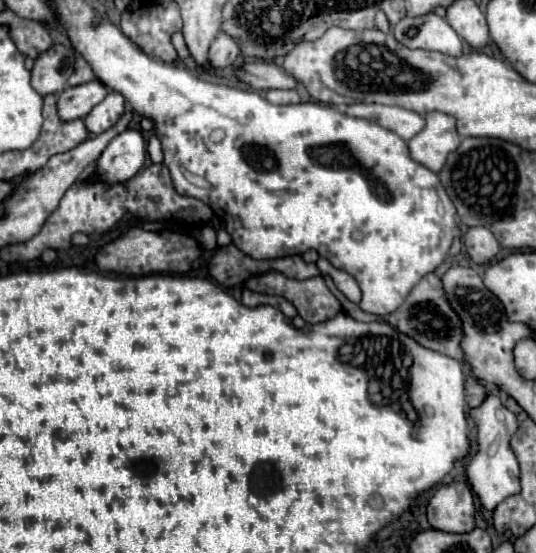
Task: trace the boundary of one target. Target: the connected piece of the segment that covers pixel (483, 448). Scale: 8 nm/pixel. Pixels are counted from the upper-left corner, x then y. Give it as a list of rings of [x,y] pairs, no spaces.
[[[488,395],[480,407],[470,409],[470,415],[478,423],[478,453],[470,459],[466,473],[474,493],[480,497],[482,505],[490,511],[496,509],[498,503],[516,495],[520,491],[520,469],[516,463],[516,455],[510,447],[510,437],[518,429],[516,417],[500,403],[496,395]]]

